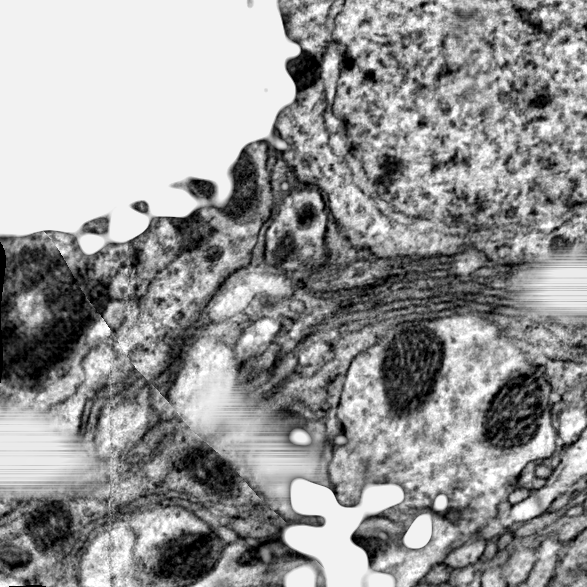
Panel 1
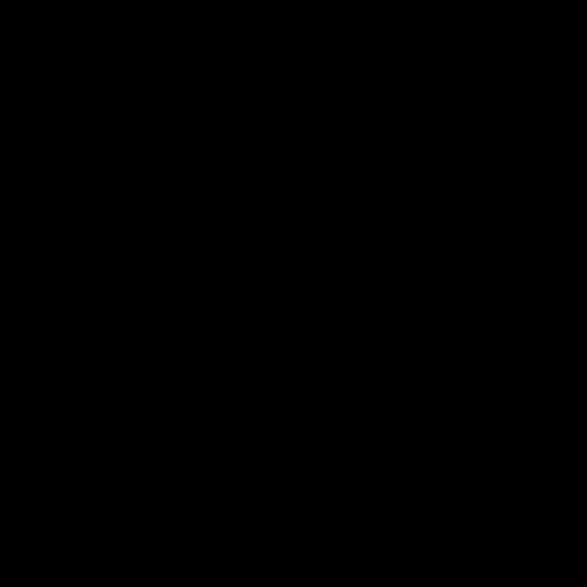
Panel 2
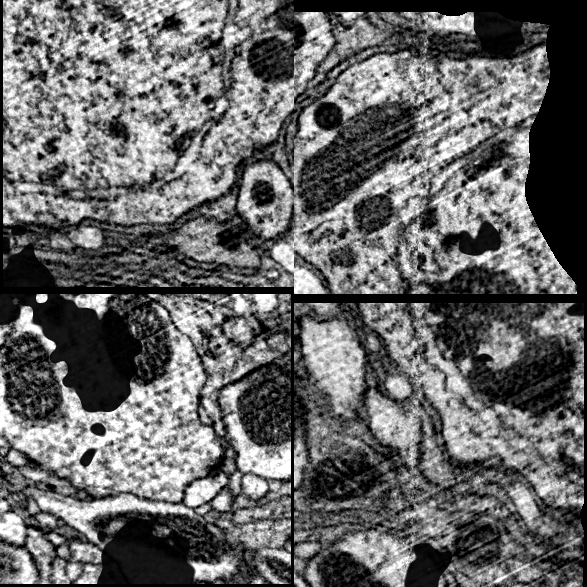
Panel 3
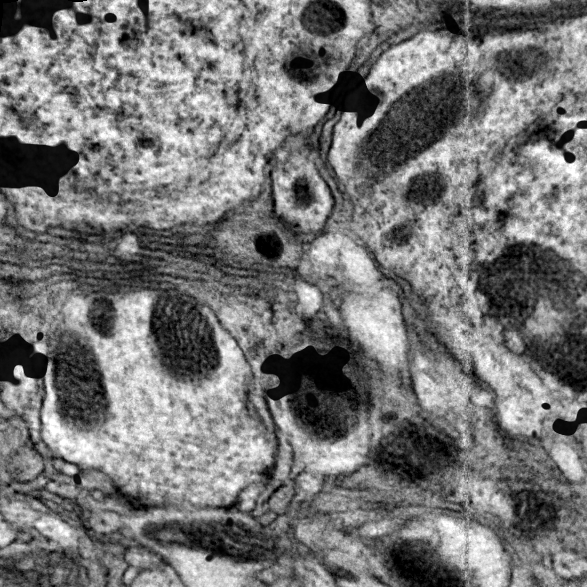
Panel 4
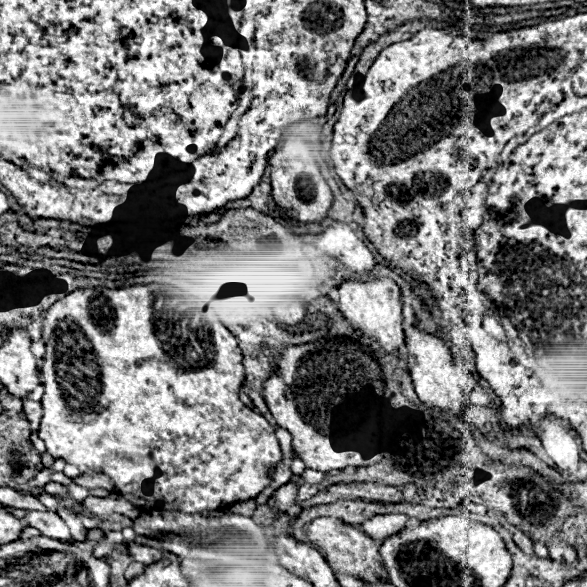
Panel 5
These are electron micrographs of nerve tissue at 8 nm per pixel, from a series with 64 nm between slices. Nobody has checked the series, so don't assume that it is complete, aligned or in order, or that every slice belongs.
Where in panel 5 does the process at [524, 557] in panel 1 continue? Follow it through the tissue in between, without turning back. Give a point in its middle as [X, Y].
[47, 521]

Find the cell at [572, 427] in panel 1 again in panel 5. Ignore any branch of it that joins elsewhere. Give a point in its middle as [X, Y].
[15, 367]

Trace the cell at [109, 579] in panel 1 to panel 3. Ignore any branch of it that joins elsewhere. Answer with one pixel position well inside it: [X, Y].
[370, 575]

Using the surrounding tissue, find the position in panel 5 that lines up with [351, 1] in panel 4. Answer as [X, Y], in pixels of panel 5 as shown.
[351, 1]

